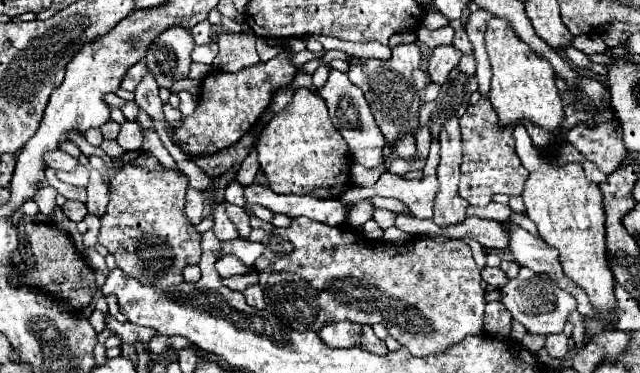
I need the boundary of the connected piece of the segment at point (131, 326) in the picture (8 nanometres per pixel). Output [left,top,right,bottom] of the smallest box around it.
[107,315,155,345]

